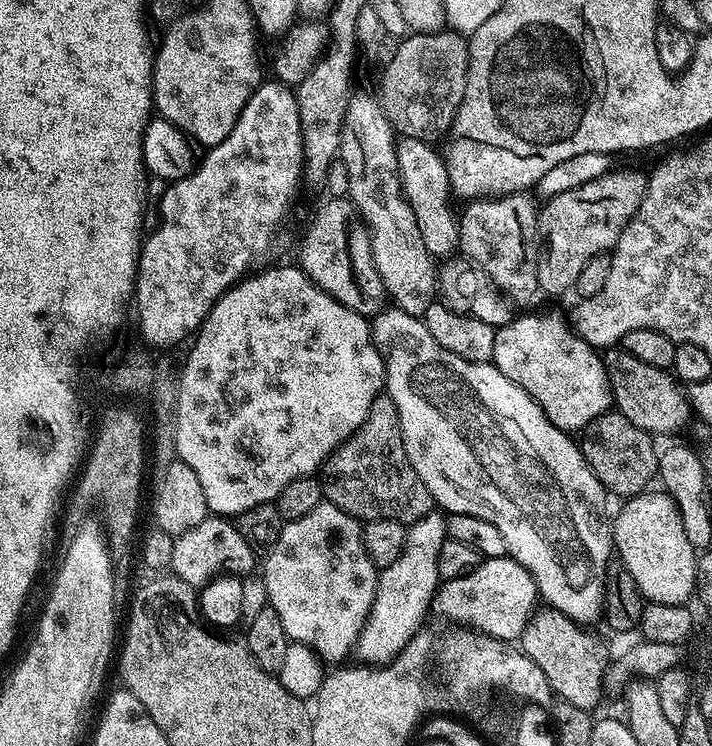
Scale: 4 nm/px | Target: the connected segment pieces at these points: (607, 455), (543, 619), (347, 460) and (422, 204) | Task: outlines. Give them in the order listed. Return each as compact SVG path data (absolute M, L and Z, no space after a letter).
M609 410L595 417L579 433L580 453L586 458L588 469L600 479L601 489L613 492L619 498L640 495L657 475L656 444L653 433L642 430L621 412Z
M541 607L534 612L518 641L518 648L546 674L553 697L578 706L596 710L604 696L604 675L608 672L610 657L608 645L594 633L562 614L557 608Z
M386 394L374 398L366 422L324 461L322 483L324 500L361 522L390 518L411 526L434 510L426 482L418 478L414 466L410 466L410 458L406 458L398 406Z
M400 136L395 141L397 174L403 198L414 212L426 250L432 258L448 258L457 251L460 242L460 222L457 209L452 209L454 181L448 175L445 157L441 153L439 156L432 148L435 147L427 140Z

